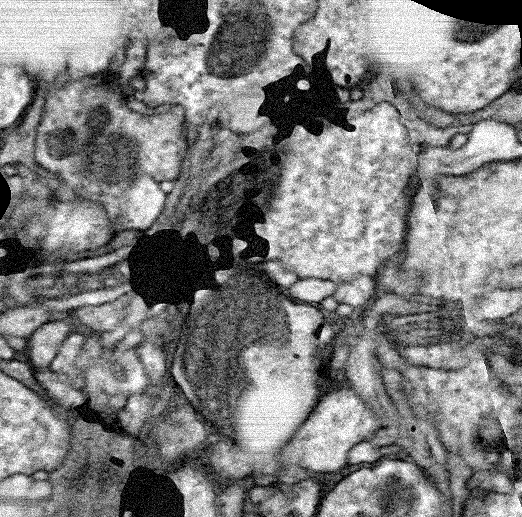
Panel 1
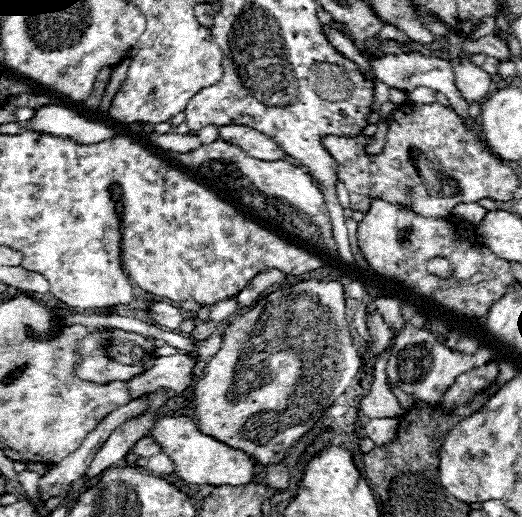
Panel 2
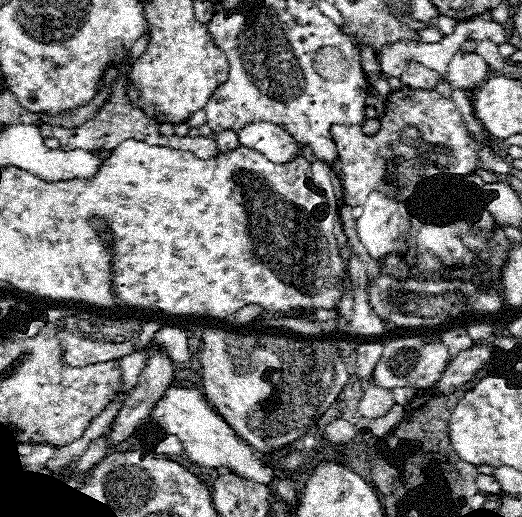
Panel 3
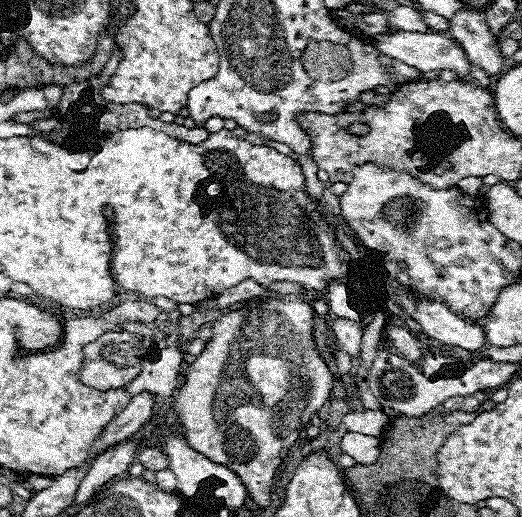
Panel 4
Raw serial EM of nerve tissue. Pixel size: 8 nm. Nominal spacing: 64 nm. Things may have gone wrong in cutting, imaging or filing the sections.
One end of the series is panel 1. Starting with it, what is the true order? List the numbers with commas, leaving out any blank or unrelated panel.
1, 3, 2, 4

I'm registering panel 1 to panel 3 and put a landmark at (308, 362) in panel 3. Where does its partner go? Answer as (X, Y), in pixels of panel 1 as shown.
(210, 352)

